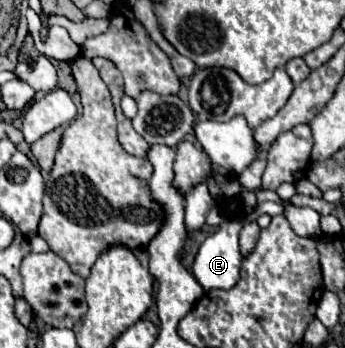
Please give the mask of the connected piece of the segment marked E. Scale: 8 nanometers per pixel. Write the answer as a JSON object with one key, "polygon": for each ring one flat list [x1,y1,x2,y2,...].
{"polygon":[[264,201,256,213,250,213,250,215,242,215,242,217,228,217,224,219,224,223,218,227,218,231,210,237,206,237,206,241,200,245,198,253,196,253,196,259,194,259,194,265,192,265,192,273,196,277,196,281,206,289,230,289,236,285,236,281,240,279,240,265,242,265,242,255,240,255,240,249,238,249,238,233,244,225,252,223,258,219,258,215,280,215,282,213,282,205,280,203,272,203,272,201]]}

